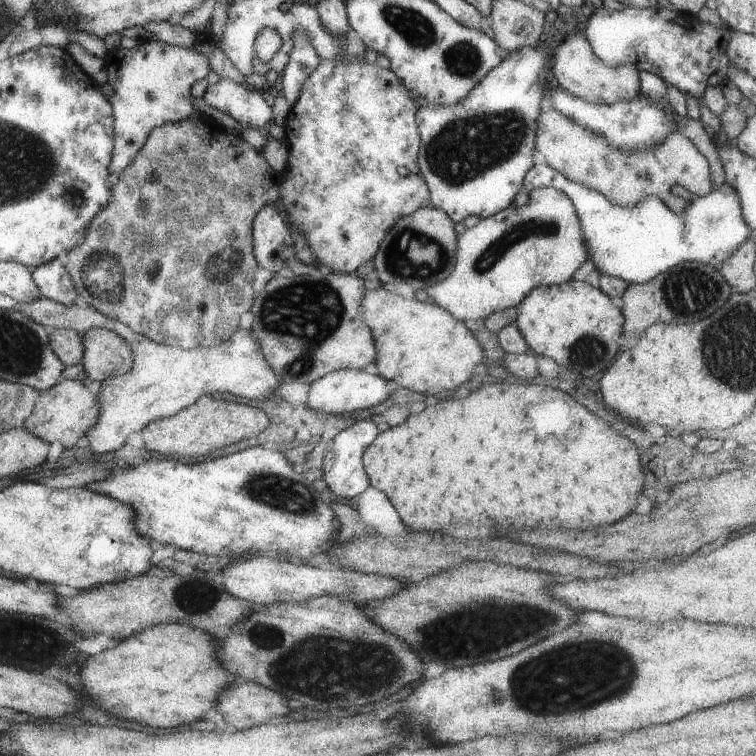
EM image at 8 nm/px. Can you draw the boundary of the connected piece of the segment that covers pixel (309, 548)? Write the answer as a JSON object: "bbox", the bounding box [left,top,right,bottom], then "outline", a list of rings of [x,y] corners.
{"bbox":[86,445,339,561],"outline":[[[257,445],[247,450],[235,452],[234,454],[207,460],[207,462],[198,464],[181,464],[181,462],[176,462],[176,459],[173,458],[171,460],[147,459],[142,464],[127,470],[127,472],[121,472],[115,467],[107,466],[110,474],[102,481],[91,483],[86,487],[93,492],[106,494],[107,496],[113,497],[115,500],[131,506],[136,514],[134,517],[134,527],[141,536],[163,542],[163,544],[173,544],[177,549],[181,548],[201,554],[213,554],[223,558],[223,561],[241,557],[259,557],[263,552],[273,552],[273,554],[285,552],[289,557],[301,556],[301,558],[311,558],[315,556],[315,554],[321,554],[321,552],[325,553],[330,548],[331,544],[337,543],[336,534],[339,524],[335,519],[333,511],[327,506],[329,500],[327,500],[327,502],[322,501],[322,491],[320,486],[317,486],[314,482],[315,476],[309,471],[295,473],[291,465],[288,458],[281,451],[278,451],[277,449],[267,449]]]}

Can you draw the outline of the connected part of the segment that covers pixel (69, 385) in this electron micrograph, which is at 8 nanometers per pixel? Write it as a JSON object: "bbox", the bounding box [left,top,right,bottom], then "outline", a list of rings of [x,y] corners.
{"bbox":[22,378,98,448],"outline":[[[61,378],[53,386],[39,393],[33,410],[22,422],[22,428],[46,443],[61,443],[63,448],[72,448],[97,420],[98,402],[96,396],[81,382]]]}

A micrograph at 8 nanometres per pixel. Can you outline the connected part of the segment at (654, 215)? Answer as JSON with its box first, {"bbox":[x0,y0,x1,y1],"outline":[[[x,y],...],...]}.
{"bbox":[522,163,750,284],"outline":[[[546,163],[531,166],[523,177],[522,186],[527,192],[539,187],[551,187],[566,194],[578,216],[586,258],[601,274],[620,278],[627,284],[651,280],[681,261],[719,269],[722,260],[748,238],[750,231],[742,219],[737,195],[726,182],[702,197],[682,186],[671,185],[671,194],[689,202],[689,208],[680,214],[674,214],[654,196],[645,197],[632,207],[617,206],[600,192],[571,182]]]}

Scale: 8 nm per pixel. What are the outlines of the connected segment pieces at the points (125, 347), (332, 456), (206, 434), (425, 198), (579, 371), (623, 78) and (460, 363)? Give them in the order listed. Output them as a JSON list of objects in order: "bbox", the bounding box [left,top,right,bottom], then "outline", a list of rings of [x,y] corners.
[{"bbox":[81,327,132,383],"outline":[[[105,327],[87,329],[81,335],[82,369],[87,378],[100,383],[104,378],[122,375],[132,367],[129,345],[116,332]]]},{"bbox":[320,418,378,499],"outline":[[[375,418],[355,422],[353,426],[337,431],[330,440],[329,448],[322,461],[323,475],[320,484],[326,483],[331,492],[348,499],[361,494],[369,485],[368,476],[364,471],[362,463],[363,452],[365,452],[365,448],[371,444],[371,441],[378,434]]]},{"bbox":[140,395,269,457],"outline":[[[203,395],[173,416],[149,421],[140,431],[143,449],[173,457],[203,456],[211,450],[258,435],[267,428],[267,424],[269,418],[257,407],[223,399],[215,400],[210,395]]]},{"bbox":[279,59,430,273],"outline":[[[320,59],[319,64],[310,72],[310,75],[301,83],[297,100],[290,105],[290,111],[283,127],[286,138],[286,162],[284,175],[279,180],[279,206],[285,215],[288,224],[301,232],[316,265],[326,266],[330,272],[355,273],[368,270],[369,258],[374,258],[378,244],[393,223],[402,216],[411,214],[415,209],[429,206],[430,194],[422,174],[418,170],[416,161],[420,140],[416,125],[416,104],[412,96],[393,71],[380,67],[377,62],[368,63],[364,59],[346,61],[345,59]]]},{"bbox":[515,278,624,380],"outline":[[[570,278],[561,284],[536,286],[521,299],[516,309],[515,325],[528,344],[528,348],[536,355],[549,356],[557,364],[563,364],[573,376],[579,375],[586,380],[593,374],[605,370],[607,364],[611,364],[613,358],[620,352],[617,338],[622,334],[624,323],[622,312],[613,306],[611,298],[591,287],[589,283]]]},{"bbox":[550,32,639,105],"outline":[[[567,32],[553,50],[553,64],[550,74],[554,85],[582,101],[612,105],[618,100],[633,100],[639,93],[639,71],[633,65],[609,67],[599,60],[583,33]]]},{"bbox":[359,287,485,395],"outline":[[[384,287],[365,290],[359,311],[361,319],[369,327],[374,340],[374,359],[370,370],[382,379],[393,381],[399,387],[430,395],[435,391],[453,390],[480,371],[481,358],[485,350],[476,341],[473,332],[469,331],[463,321],[457,320],[449,312],[431,301],[420,302],[417,299],[406,299],[392,293]]]}]

